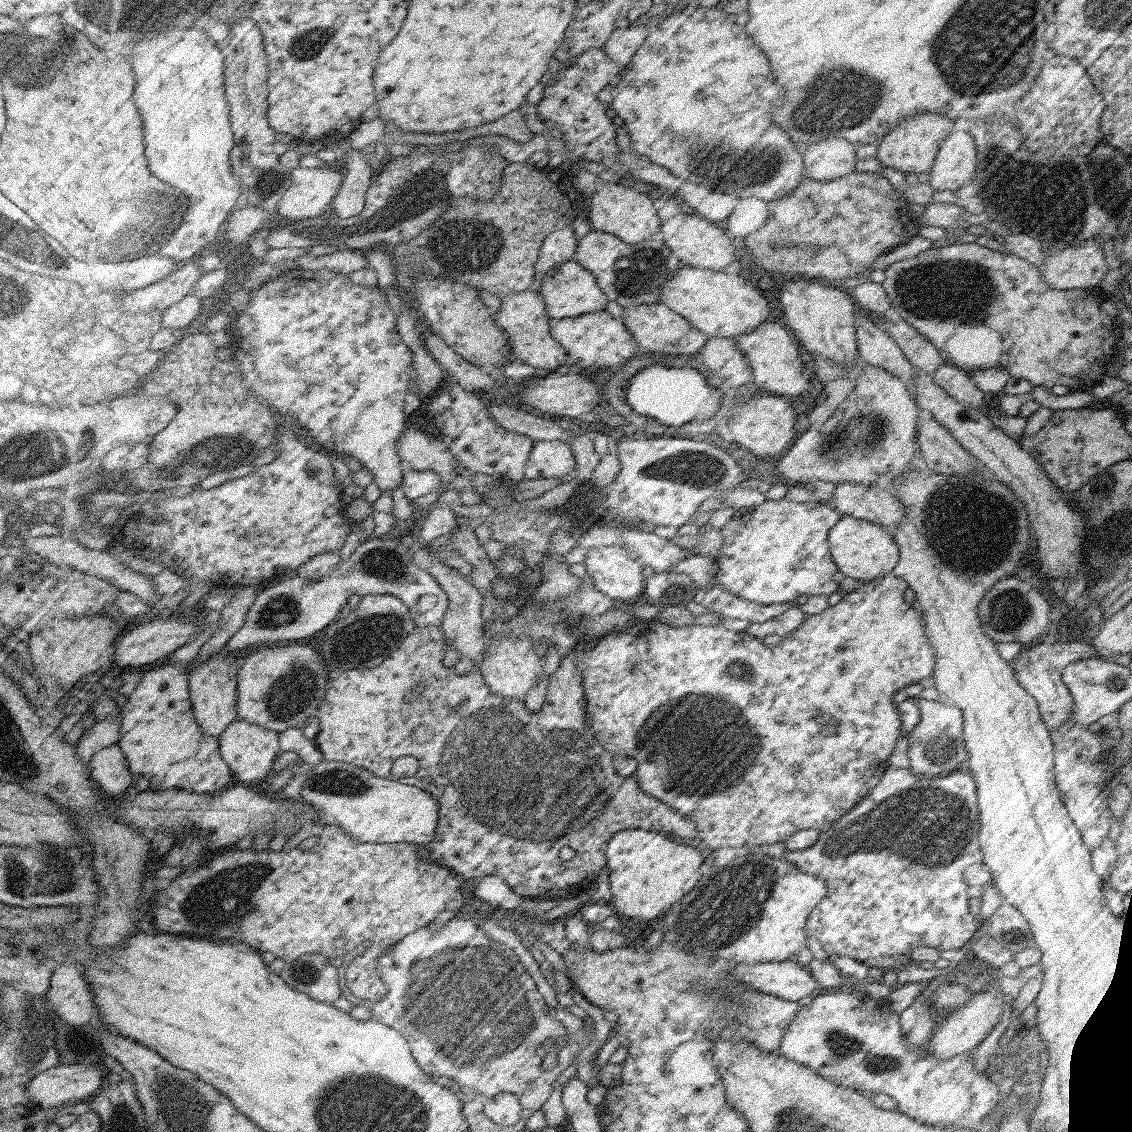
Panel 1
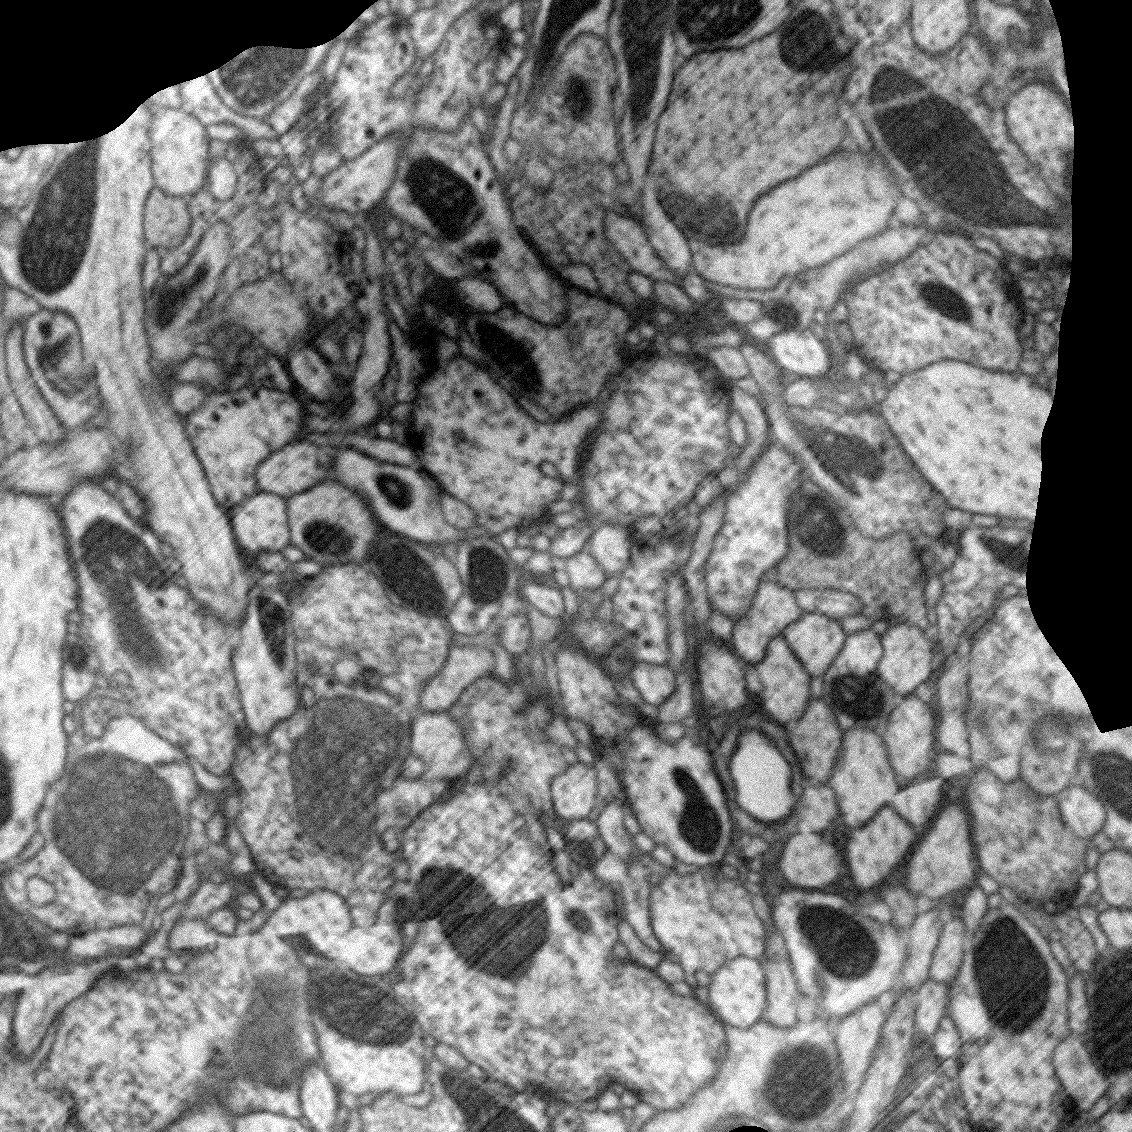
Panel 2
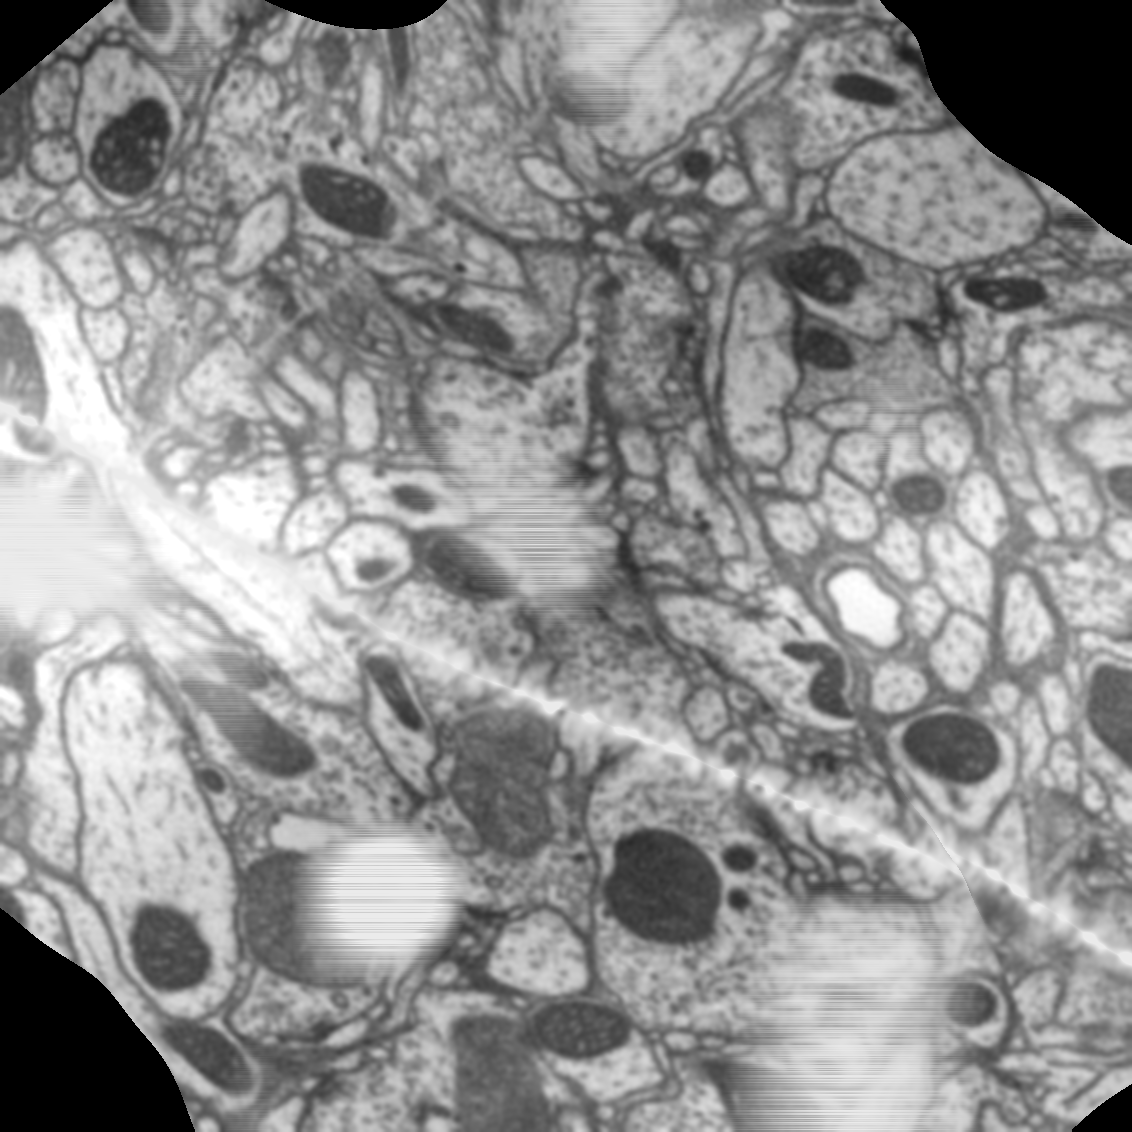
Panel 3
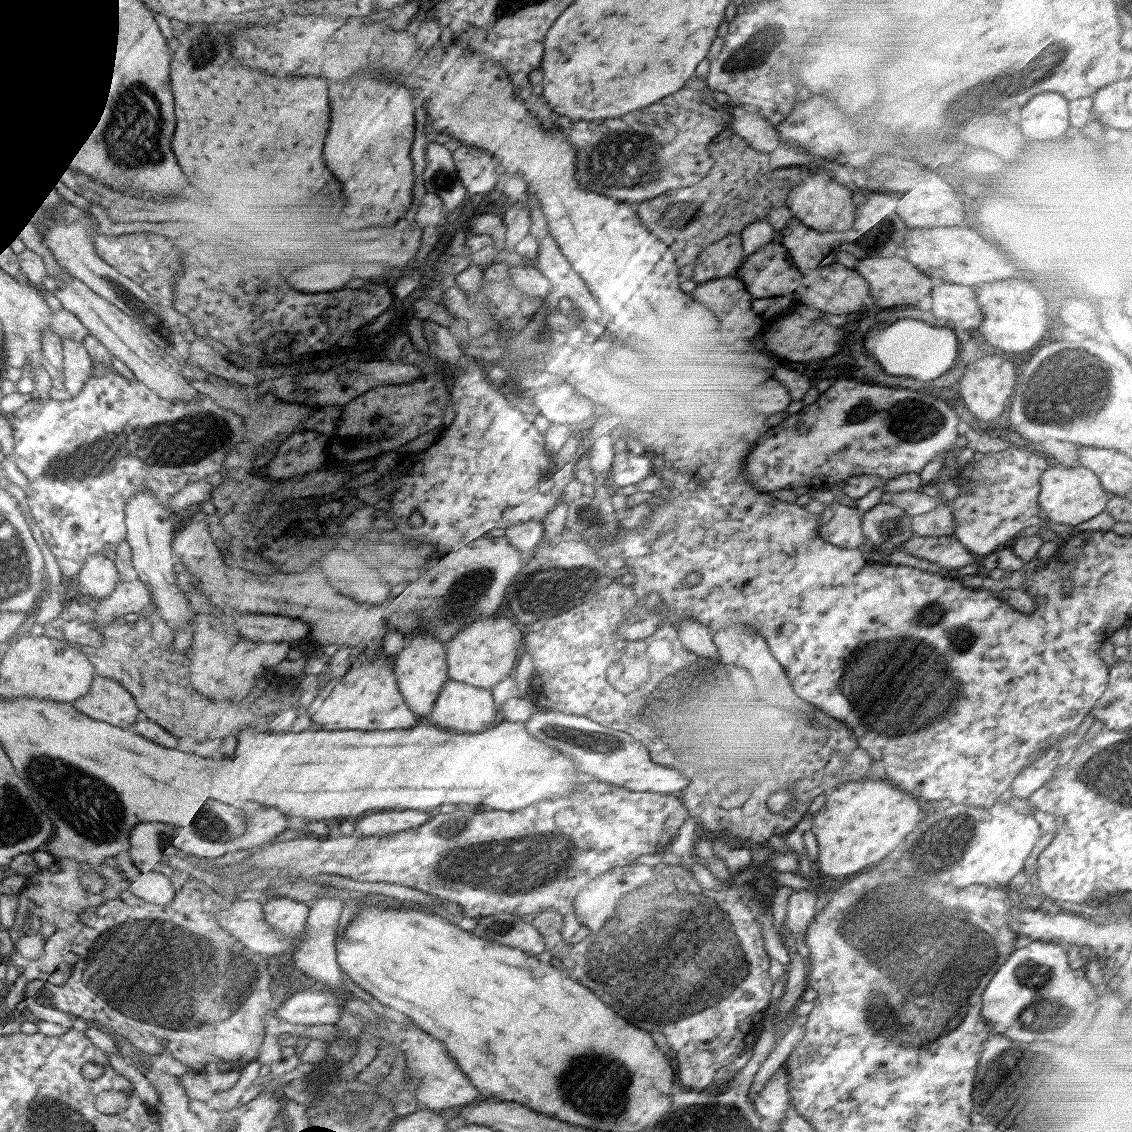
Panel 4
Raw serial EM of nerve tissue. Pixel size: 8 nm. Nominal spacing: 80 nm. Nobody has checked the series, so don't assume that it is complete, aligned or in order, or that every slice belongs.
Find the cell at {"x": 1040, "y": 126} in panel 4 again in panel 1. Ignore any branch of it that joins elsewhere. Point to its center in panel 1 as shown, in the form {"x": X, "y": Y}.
{"x": 826, "y": 160}

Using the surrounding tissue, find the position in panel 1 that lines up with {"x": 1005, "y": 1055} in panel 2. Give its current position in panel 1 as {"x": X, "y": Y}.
{"x": 1026, "y": 329}

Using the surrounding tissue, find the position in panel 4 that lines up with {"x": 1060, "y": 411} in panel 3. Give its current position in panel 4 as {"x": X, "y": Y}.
{"x": 874, "y": 98}

